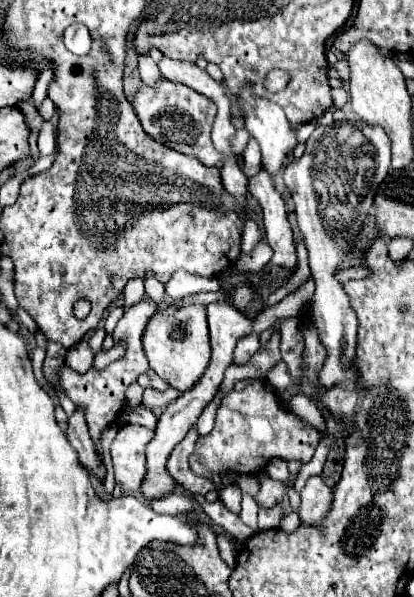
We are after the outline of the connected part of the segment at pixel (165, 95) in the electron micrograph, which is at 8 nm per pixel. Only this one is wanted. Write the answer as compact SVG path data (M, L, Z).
M162 79L156 89L144 85L136 93L134 111L136 111L144 131L150 137L154 137L156 141L160 141L162 145L176 149L184 155L192 155L192 157L200 159L206 167L222 169L222 153L216 151L216 147L210 139L212 123L216 117L216 105L210 99L206 99L204 95L192 91L186 85L178 85L168 79Z

